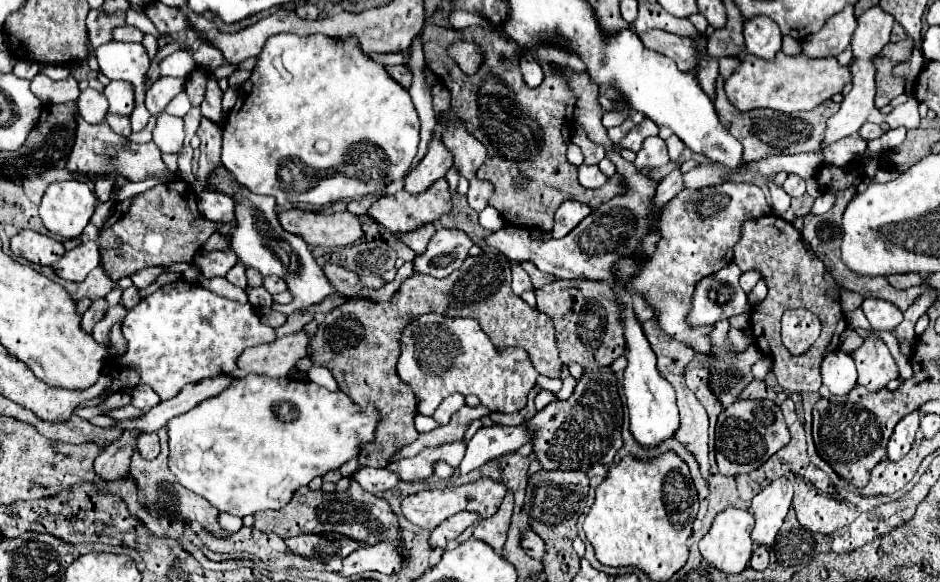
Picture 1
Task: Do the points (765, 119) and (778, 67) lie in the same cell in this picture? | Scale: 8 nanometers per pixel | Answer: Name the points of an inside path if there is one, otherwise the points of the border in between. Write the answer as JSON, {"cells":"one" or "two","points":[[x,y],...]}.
{"cells":"two","points":[[725,79],[724,89],[727,98],[742,111],[768,108],[785,112],[785,114],[792,114],[813,110],[813,108],[820,106],[827,100]]}

